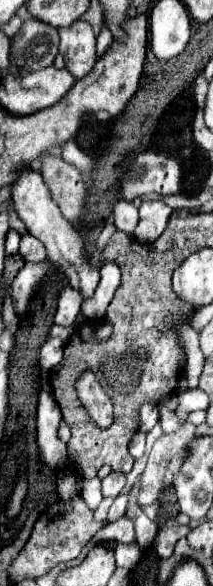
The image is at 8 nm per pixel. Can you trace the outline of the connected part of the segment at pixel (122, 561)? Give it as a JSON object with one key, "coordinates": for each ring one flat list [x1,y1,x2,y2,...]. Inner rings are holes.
{"coordinates":[[118,542,116,548,114,548,117,567,132,570,140,561,141,552,142,548,138,546,138,542,130,542,130,544]]}

